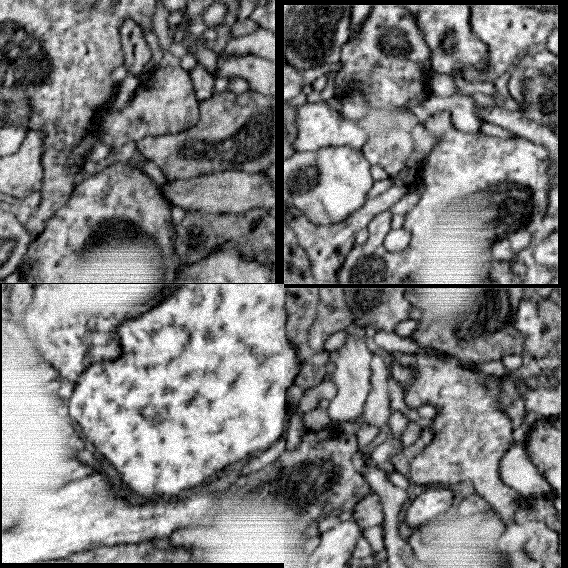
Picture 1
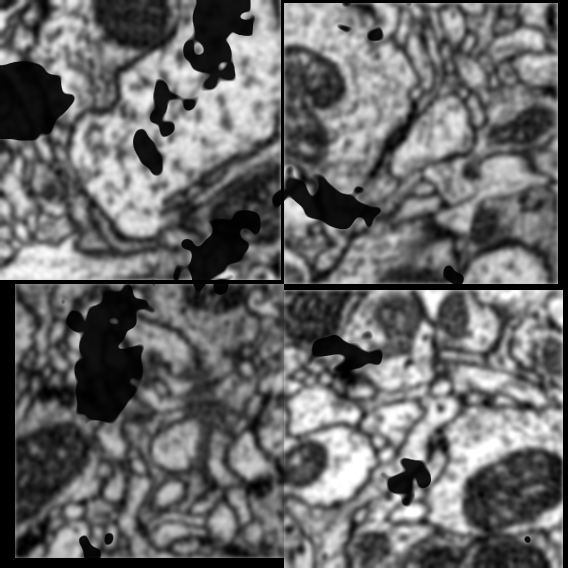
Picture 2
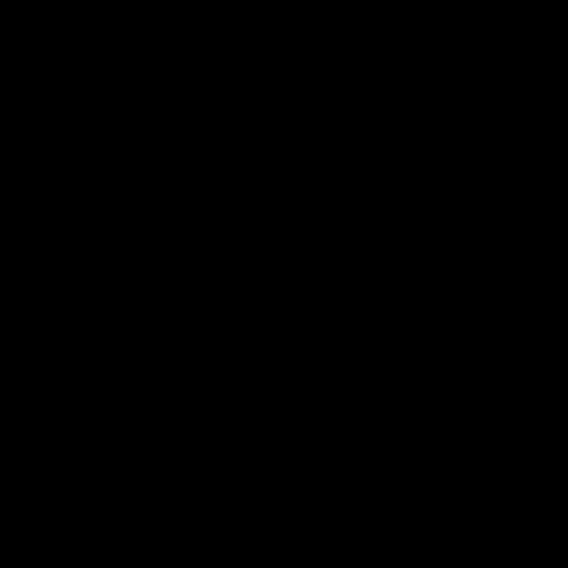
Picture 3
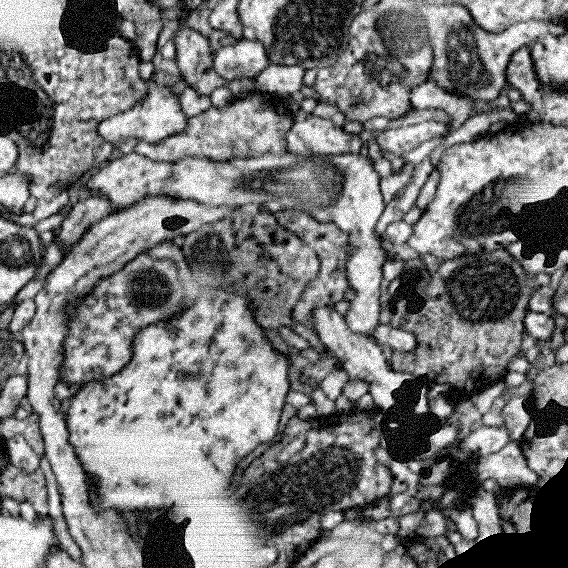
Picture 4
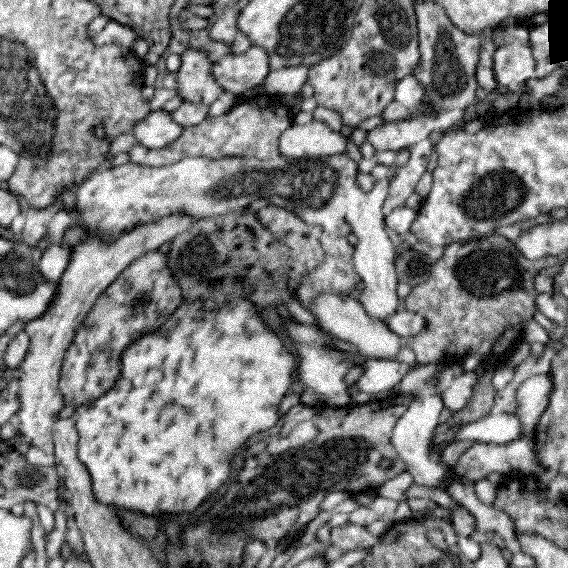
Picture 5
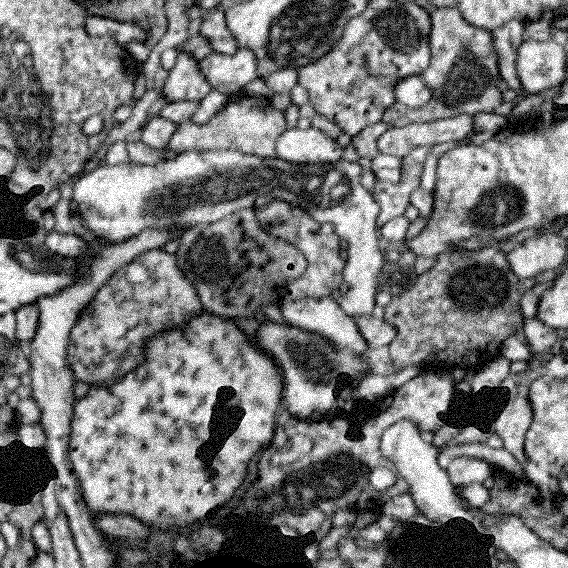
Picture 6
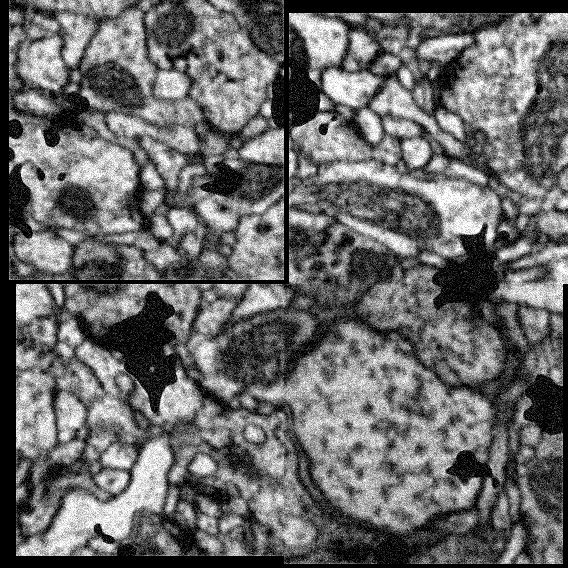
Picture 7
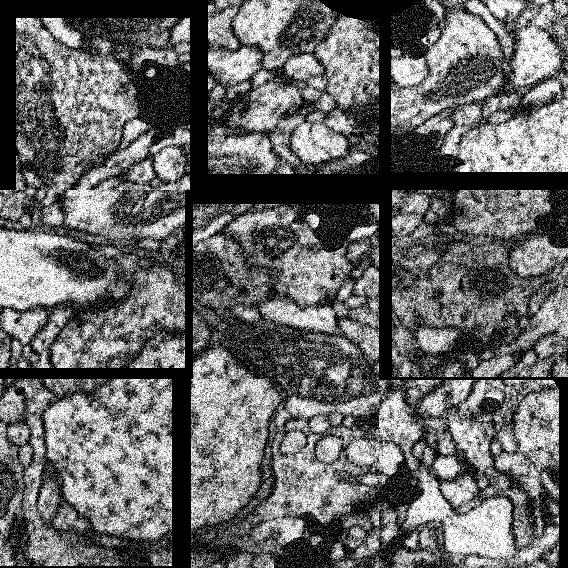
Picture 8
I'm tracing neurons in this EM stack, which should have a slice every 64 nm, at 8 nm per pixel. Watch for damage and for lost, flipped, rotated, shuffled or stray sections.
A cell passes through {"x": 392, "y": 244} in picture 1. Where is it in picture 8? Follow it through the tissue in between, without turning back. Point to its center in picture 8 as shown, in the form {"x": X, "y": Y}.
{"x": 401, "y": 224}

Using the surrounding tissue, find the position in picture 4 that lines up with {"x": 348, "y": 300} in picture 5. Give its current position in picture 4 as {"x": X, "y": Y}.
{"x": 330, "y": 307}

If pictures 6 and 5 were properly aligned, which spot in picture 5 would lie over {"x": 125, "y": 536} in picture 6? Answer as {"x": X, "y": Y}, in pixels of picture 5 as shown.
{"x": 127, "y": 530}

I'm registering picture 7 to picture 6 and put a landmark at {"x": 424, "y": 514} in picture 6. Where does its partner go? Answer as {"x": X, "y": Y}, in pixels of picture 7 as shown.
{"x": 159, "y": 501}

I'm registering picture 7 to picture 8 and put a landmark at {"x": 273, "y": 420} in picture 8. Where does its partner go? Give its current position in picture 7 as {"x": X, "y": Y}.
{"x": 290, "y": 417}

